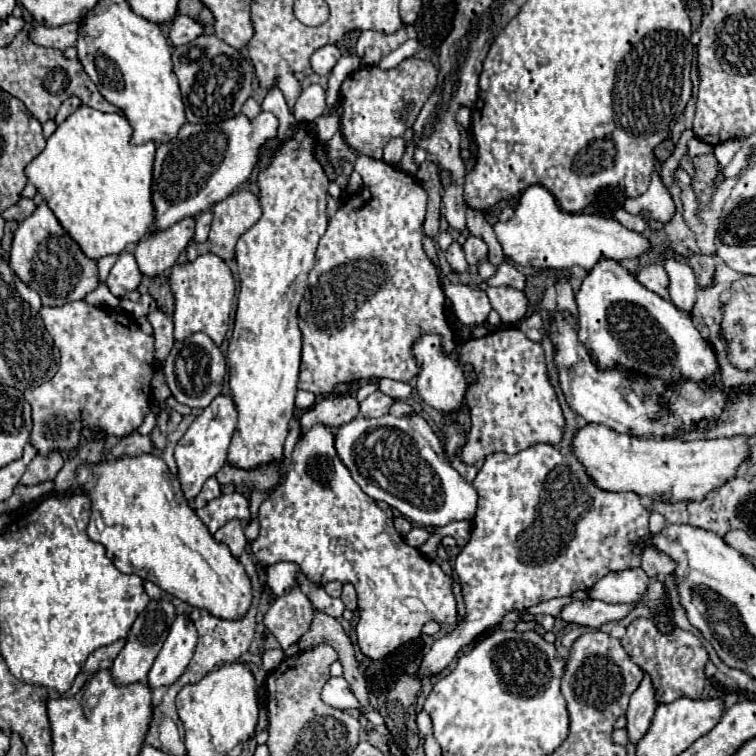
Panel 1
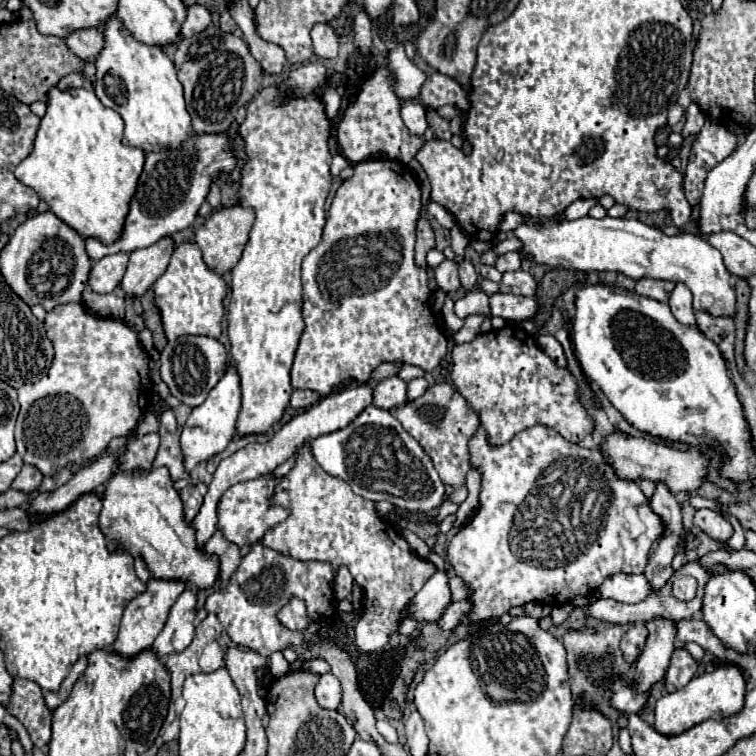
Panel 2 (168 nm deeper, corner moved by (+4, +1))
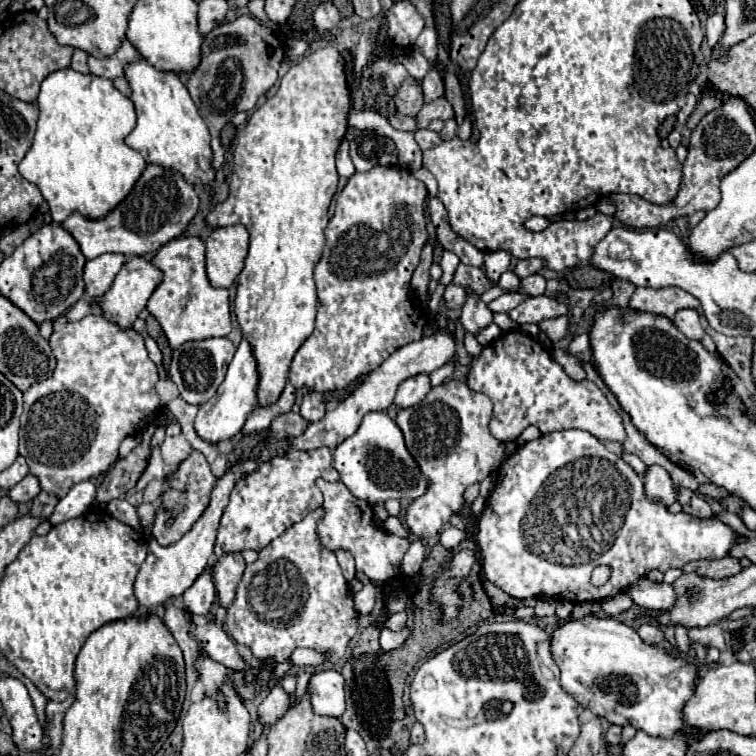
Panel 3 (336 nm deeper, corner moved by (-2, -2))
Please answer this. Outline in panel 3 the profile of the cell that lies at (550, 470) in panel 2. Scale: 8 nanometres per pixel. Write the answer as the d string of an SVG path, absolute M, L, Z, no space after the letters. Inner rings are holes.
M561 430L561 432L551 432L551 434L543 434L535 440L529 440L525 444L521 444L499 468L497 472L497 482L495 488L491 492L491 496L487 498L485 510L477 522L477 534L475 534L475 542L481 550L481 572L485 576L485 580L489 580L491 584L495 584L497 588L501 588L505 594L517 598L517 600L527 600L527 598L555 598L555 600L569 600L573 604L577 602L587 602L587 600L595 600L601 602L607 596L615 596L619 592L625 592L635 580L645 578L651 570L661 570L667 572L669 568L683 568L683 564L691 562L691 560L701 560L701 558L723 558L729 554L731 546L739 542L739 538L735 536L735 532L723 524L717 518L695 518L695 516L687 516L685 512L673 514L667 510L667 506L647 500L645 492L643 492L643 480L635 474L635 470L623 462L623 458L619 454L609 452L603 442L599 442L593 434L583 432L583 430ZM601 562L609 562L611 566L611 578L607 584L603 586L593 586L591 584L591 572L593 568L597 568Z

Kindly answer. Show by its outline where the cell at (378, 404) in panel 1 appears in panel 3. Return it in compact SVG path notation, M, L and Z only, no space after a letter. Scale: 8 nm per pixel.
M417 374L415 378L407 378L405 382L401 382L397 394L395 394L395 404L399 408L409 408L419 404L425 394L431 390L429 386L429 376L427 374Z

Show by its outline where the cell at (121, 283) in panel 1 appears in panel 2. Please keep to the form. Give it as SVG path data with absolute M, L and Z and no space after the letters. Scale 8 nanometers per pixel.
M115 253L115 255L105 255L103 259L95 261L89 273L89 283L95 293L111 293L117 289L121 277L125 275L125 265L127 265L129 255L127 253Z

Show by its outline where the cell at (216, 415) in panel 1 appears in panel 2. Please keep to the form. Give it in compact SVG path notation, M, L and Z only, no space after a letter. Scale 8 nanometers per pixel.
M229 365L225 369L225 375L219 379L219 383L209 391L203 405L195 407L183 427L181 433L181 449L185 455L185 467L191 471L197 463L217 455L227 447L227 443L235 435L235 421L241 409L241 387L239 387L239 373L235 365Z

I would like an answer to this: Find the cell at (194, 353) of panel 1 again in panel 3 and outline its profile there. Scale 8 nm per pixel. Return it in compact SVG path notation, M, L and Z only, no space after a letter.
M207 338L207 340L199 340L199 342L187 342L173 352L169 378L177 384L181 398L185 402L201 406L217 392L219 384L225 378L227 364L231 362L233 354L235 354L235 346L231 344L229 338Z

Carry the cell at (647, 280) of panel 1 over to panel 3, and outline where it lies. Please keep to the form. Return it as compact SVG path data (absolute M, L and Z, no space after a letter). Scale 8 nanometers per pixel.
M637 288L631 296L629 308L663 314L667 318L673 318L681 308L695 308L701 314L699 300L681 288Z

